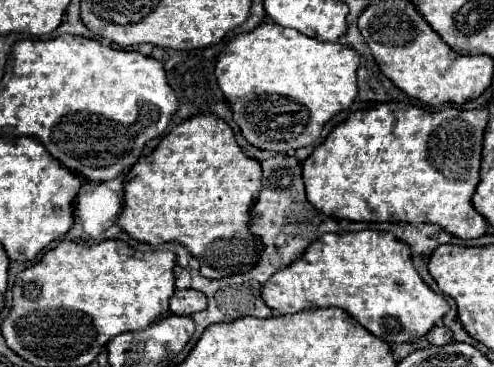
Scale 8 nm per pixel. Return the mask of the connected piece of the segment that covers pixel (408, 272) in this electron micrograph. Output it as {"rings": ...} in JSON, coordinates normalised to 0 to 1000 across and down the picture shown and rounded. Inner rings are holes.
{"rings":[[[725,629],[700,640],[656,640],[640,651],[615,695],[595,711],[587,728],[567,733],[543,771],[530,782],[530,809],[547,842],[567,858],[623,847],[623,842],[656,842],[656,837],[688,837],[709,853],[729,886],[737,886],[749,907],[777,924],[781,935],[814,935],[838,929],[842,918],[858,918],[907,847],[907,820],[879,798],[838,733],[830,668],[806,657],[785,629]]]}

